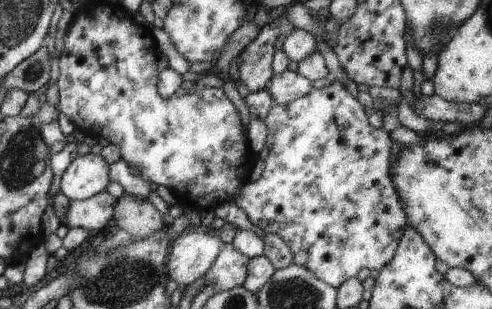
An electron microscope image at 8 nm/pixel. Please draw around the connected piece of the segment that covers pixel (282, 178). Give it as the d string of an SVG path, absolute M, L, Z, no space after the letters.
M339 80L281 105L274 103L265 117L268 157L253 180L247 181L233 201L256 227L279 235L289 246L294 263L307 267L319 281L337 289L346 279L367 267L375 271L387 265L399 245L407 216L389 175L391 142L388 132L371 127L363 105Z

